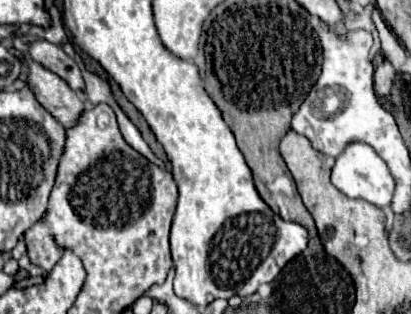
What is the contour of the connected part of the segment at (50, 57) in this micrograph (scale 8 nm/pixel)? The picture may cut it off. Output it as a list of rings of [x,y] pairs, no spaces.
[[[37,39],[29,43],[29,55],[33,61],[41,63],[45,69],[59,75],[71,89],[75,91],[83,89],[83,79],[77,63],[69,55],[65,55],[65,51],[59,45],[53,45],[45,39]]]

